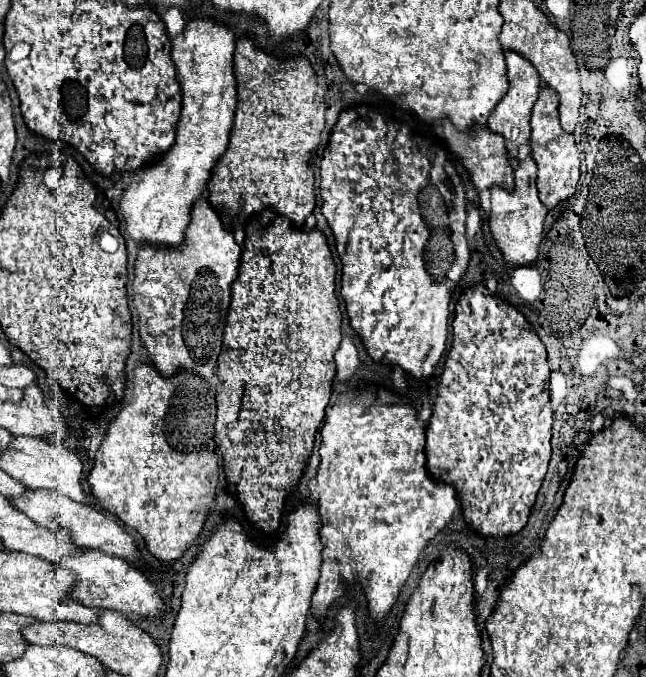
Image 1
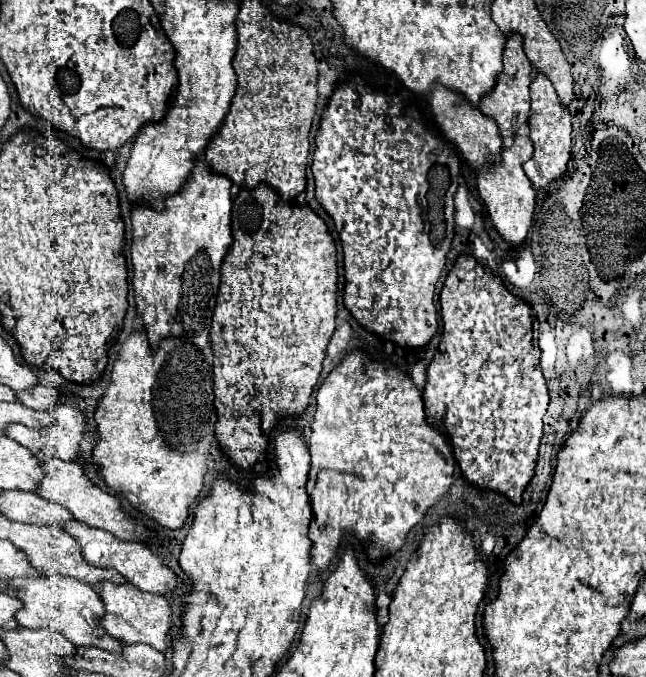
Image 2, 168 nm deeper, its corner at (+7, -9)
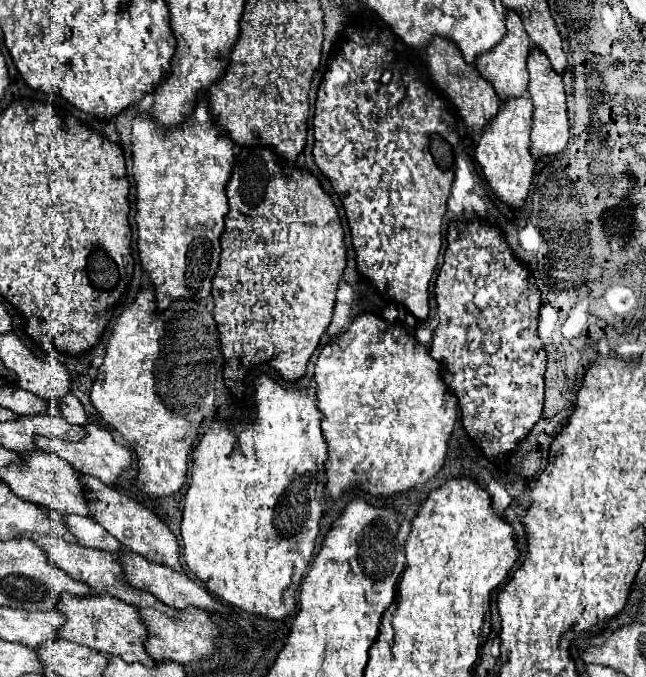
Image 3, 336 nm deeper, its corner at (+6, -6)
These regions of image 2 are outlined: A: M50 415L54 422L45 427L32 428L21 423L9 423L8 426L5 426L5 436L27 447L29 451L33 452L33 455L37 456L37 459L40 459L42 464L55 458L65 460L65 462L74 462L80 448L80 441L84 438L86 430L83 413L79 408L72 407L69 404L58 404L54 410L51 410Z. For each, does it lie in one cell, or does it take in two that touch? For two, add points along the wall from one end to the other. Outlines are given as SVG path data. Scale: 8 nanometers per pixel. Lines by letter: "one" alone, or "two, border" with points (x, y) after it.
A: one

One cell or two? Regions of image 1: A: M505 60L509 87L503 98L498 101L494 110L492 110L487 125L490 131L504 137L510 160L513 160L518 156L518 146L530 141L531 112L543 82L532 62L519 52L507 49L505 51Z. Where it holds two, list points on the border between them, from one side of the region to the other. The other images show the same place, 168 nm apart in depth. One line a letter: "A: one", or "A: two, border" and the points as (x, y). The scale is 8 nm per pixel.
A: one

